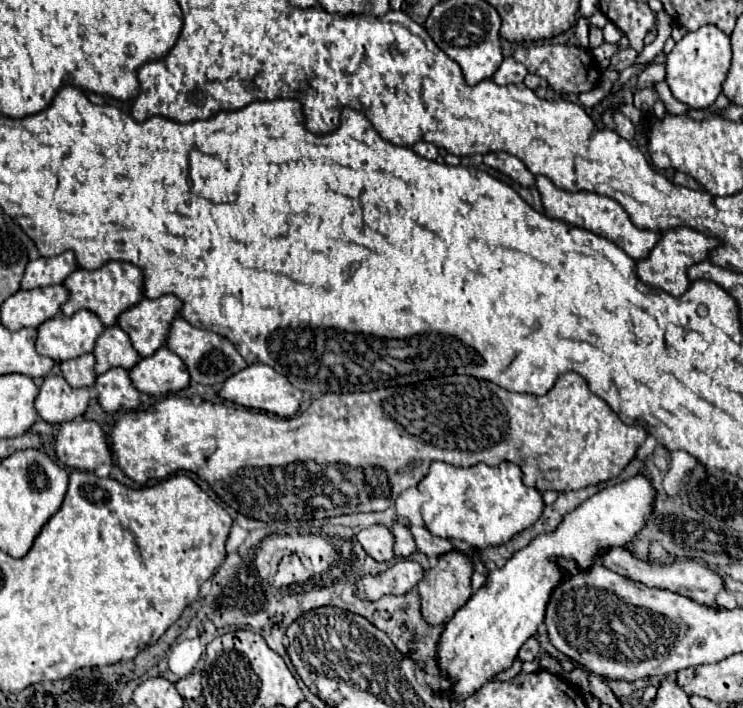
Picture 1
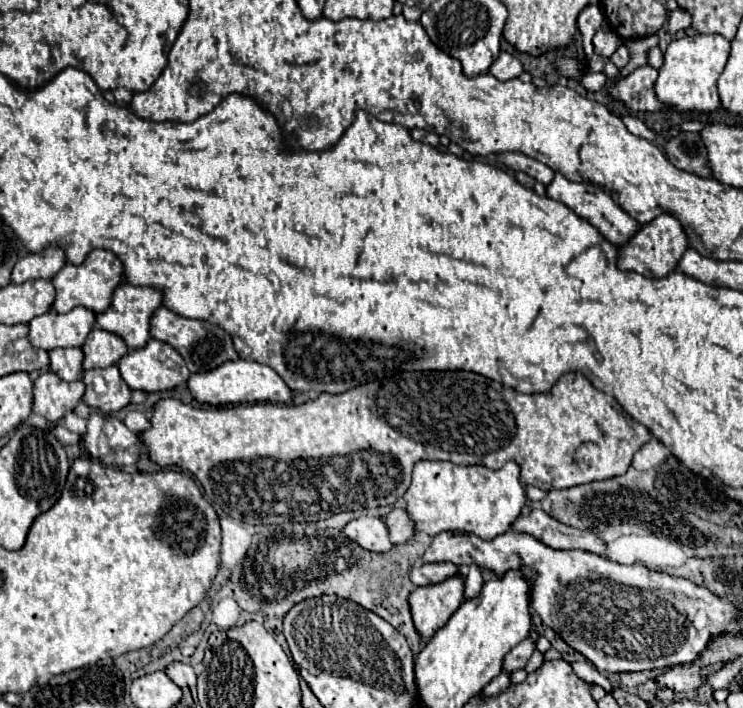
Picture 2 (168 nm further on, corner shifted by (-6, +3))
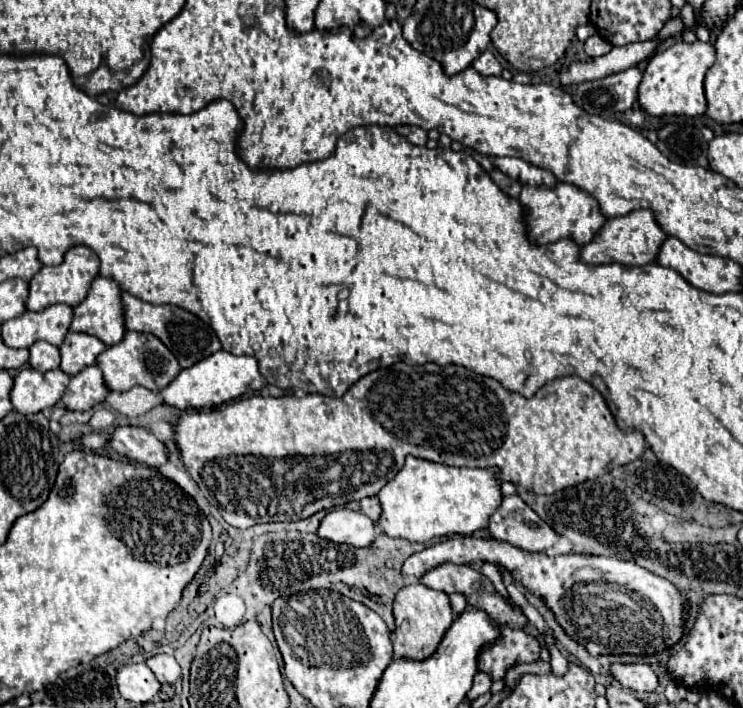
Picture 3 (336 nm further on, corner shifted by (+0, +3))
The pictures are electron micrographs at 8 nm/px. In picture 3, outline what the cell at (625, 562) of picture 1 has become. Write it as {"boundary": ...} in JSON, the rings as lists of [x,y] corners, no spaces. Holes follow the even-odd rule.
{"boundary":[[[505,495],[499,509],[489,517],[487,531],[497,541],[519,545],[527,551],[543,551],[559,541],[559,535],[523,503],[519,495]]]}

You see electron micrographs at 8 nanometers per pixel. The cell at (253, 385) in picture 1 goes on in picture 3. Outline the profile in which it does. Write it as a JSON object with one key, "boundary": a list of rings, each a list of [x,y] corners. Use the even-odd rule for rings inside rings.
{"boundary":[[[217,351],[211,357],[205,357],[203,361],[191,365],[189,369],[183,369],[171,385],[167,385],[163,391],[159,391],[159,397],[165,407],[175,407],[179,411],[185,409],[205,409],[205,407],[217,407],[227,401],[233,401],[237,397],[243,397],[251,391],[259,391],[263,385],[263,379],[259,375],[257,359],[251,355],[233,355],[229,351]]]}

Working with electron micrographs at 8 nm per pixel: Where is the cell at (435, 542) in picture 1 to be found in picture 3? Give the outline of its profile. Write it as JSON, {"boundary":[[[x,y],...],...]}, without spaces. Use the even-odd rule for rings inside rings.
{"boundary":[[[459,535],[411,555],[403,563],[401,575],[421,579],[423,573],[437,565],[467,565],[475,561],[491,561],[493,565],[503,565],[507,571],[519,571],[523,575],[523,587],[541,595],[565,633],[581,643],[591,655],[651,655],[681,639],[681,625],[685,619],[683,595],[673,583],[633,561],[577,553],[545,557],[491,537],[477,539]]]}

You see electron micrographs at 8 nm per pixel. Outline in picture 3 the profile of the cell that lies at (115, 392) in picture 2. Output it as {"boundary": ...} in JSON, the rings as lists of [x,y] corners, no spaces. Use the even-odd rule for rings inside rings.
{"boundary":[[[97,365],[83,367],[77,375],[71,377],[71,385],[67,385],[67,393],[63,393],[61,401],[67,409],[87,411],[97,403],[103,403],[109,389],[103,383],[101,369]]]}

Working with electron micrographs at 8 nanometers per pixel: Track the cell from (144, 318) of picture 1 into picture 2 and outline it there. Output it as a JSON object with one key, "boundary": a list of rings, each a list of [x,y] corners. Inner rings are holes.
{"boundary":[[[123,283],[115,289],[113,293],[113,301],[111,301],[111,307],[105,311],[105,313],[99,313],[95,315],[97,321],[95,321],[95,327],[97,329],[105,329],[105,331],[111,331],[111,333],[117,333],[127,345],[129,349],[143,349],[145,343],[151,339],[151,325],[149,321],[153,319],[153,313],[161,307],[161,293],[157,293],[157,289],[149,289],[149,287],[135,287],[135,285],[129,285],[129,283]]]}

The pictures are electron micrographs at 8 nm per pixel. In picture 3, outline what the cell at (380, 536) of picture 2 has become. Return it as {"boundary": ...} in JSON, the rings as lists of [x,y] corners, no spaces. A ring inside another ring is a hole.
{"boundary":[[[333,509],[319,523],[317,535],[335,543],[347,543],[353,547],[367,547],[375,539],[375,523],[361,511]]]}

